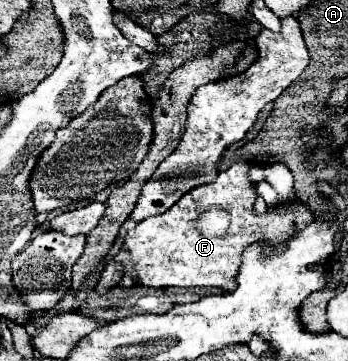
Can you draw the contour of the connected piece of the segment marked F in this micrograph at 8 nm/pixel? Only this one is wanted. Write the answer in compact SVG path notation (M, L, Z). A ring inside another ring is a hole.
M237 162L237 164L233 164L229 170L219 172L219 176L217 176L217 180L215 180L213 184L193 188L191 192L185 194L185 198L181 198L177 204L173 204L167 212L163 212L163 214L159 214L159 216L151 216L151 218L139 222L133 230L127 232L127 236L125 236L125 246L127 246L127 250L129 250L129 256L131 256L133 262L135 262L135 278L137 278L139 284L151 286L151 288L167 288L167 286L181 286L181 288L187 288L187 286L217 286L217 288L223 288L223 290L227 290L227 292L233 292L233 290L237 288L235 276L237 276L237 270L239 270L239 266L241 266L241 254L243 254L243 250L245 250L247 246L251 246L251 244L255 244L255 242L261 242L261 244L267 244L271 252L273 252L273 248L275 248L275 252L279 252L279 254L285 252L285 242L287 242L293 234L297 234L299 230L303 230L309 222L313 222L313 212L311 212L307 206L299 204L299 208L297 208L295 212L289 212L289 214L285 214L285 212L277 214L277 210L273 210L273 208L267 210L265 214L255 214L255 208L253 208L253 206L255 206L255 190L253 190L253 186L251 186L251 182L249 182L249 170L251 166L252 164L249 164L249 162Z

